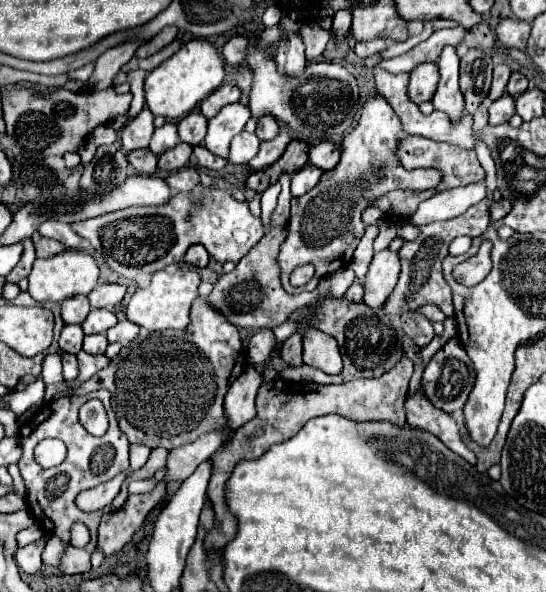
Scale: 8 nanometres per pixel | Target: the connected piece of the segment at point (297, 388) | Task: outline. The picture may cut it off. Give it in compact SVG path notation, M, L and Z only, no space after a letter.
M405 357L393 371L387 371L379 379L357 379L341 385L319 385L319 383L297 383L297 381L285 381L275 379L269 383L263 383L259 387L255 407L257 415L239 427L233 435L233 443L225 451L217 451L213 459L213 475L209 481L207 495L215 509L215 525L205 535L205 549L223 553L225 545L237 535L237 517L229 511L225 501L225 485L235 469L235 465L243 459L259 459L265 451L269 451L271 445L283 443L291 439L309 419L317 415L337 413L347 419L353 419L357 423L361 421L391 421L397 427L405 425L405 399L407 399L407 385L413 375L413 363Z

